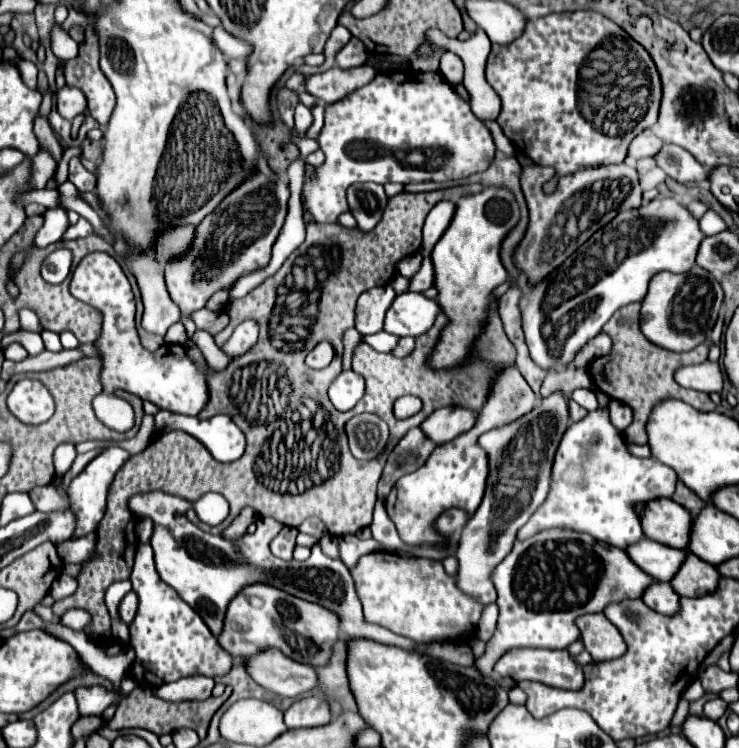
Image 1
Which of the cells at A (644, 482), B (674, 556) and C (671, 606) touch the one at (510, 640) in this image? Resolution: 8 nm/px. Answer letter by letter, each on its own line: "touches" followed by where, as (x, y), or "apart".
A: touches (577, 531)
B: touches (639, 566)
C: touches (648, 589)

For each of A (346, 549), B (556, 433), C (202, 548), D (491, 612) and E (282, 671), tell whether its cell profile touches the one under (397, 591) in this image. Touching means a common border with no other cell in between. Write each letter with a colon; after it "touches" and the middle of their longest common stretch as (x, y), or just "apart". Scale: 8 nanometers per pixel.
A: touches (357, 561)
B: touches (468, 593)
C: touches (386, 627)
D: touches (479, 619)
E: apart

